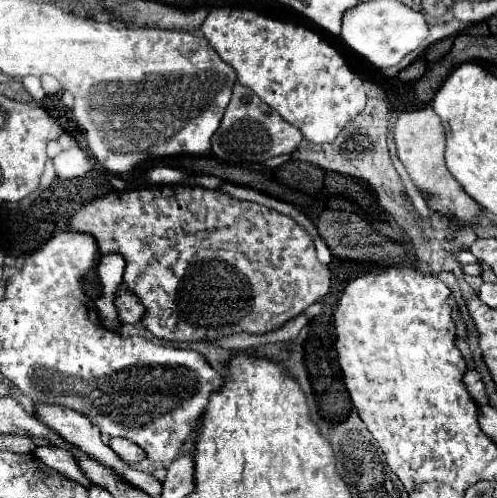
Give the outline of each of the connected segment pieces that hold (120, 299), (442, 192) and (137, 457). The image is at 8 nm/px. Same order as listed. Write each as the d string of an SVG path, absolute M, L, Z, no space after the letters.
M125 282L119 284L115 304L117 304L117 316L121 324L137 324L141 316L145 316L145 306L141 304L141 300L137 300L137 296L133 296L125 288Z
M427 106L411 112L401 112L395 122L395 142L397 142L397 156L401 158L403 166L407 168L413 184L421 188L421 192L429 194L431 208L439 214L447 216L459 216L461 220L471 220L473 216L479 214L481 206L465 194L465 190L459 186L459 182L449 174L445 166L445 130L441 126L439 116Z
M111 438L109 448L113 448L113 452L121 460L125 460L127 464L137 464L137 462L141 462L145 458L145 452L137 444L133 444L133 442L125 440L125 438Z

